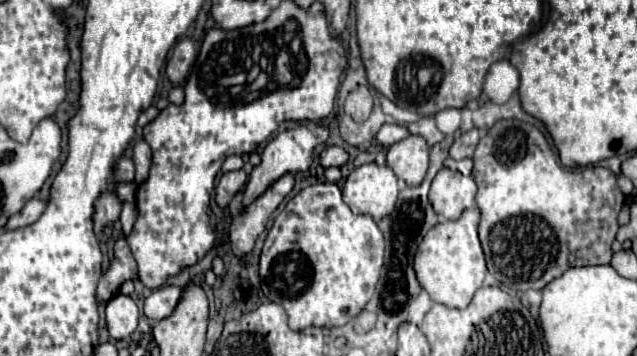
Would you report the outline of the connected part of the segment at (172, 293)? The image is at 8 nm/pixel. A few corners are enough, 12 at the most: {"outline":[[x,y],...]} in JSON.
{"outline":[[154,290],[144,300],[144,314],[162,320],[172,314],[182,290]]}

